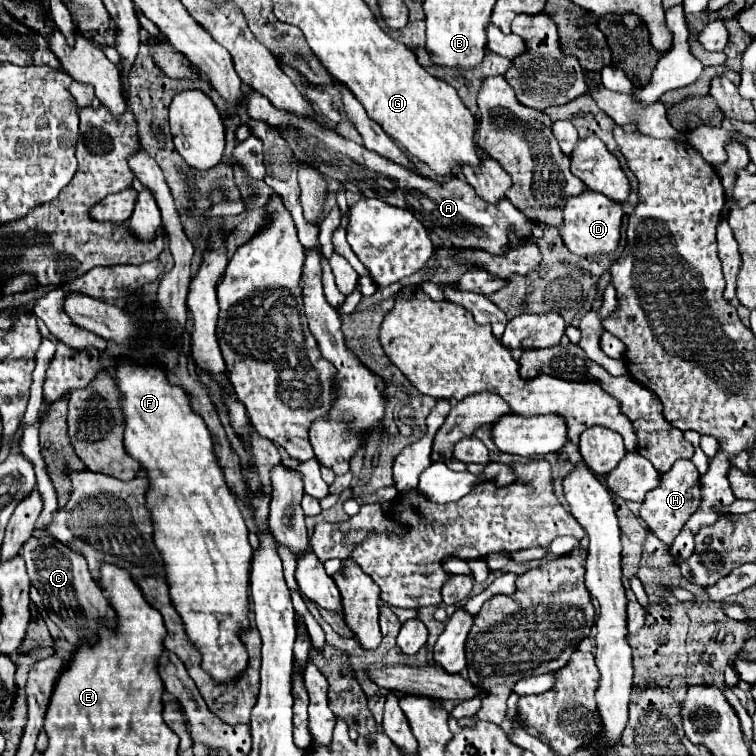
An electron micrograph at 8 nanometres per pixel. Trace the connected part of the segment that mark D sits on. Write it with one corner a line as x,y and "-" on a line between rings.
583,191
577,197
569,197
563,207
563,227
559,231
563,243
567,249
575,255
595,255
595,253
613,253
619,245
621,237
621,219
623,209
619,203
611,201
609,197
603,197
603,193
595,191

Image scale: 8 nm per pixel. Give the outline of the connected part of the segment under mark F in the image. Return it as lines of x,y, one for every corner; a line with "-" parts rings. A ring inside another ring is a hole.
121,361
115,367
117,385
123,393
121,405
127,417
125,449
131,457
141,461
151,479
151,491
147,495
149,509
155,527
155,545
161,549
169,591
175,609
183,617
191,643
203,655
203,669
211,673
219,683
233,681
247,667
247,649
239,639
239,633
251,625
249,621
249,569
253,549
247,539
247,527
243,515
225,485
223,469
215,461
213,439
201,417
191,413
183,389
167,383
163,369
143,367
131,361

